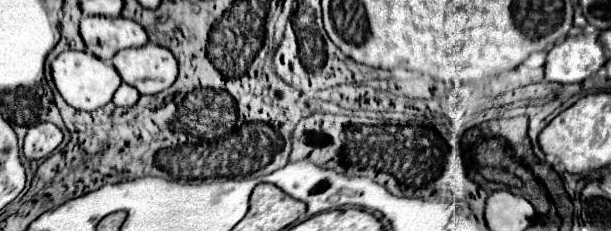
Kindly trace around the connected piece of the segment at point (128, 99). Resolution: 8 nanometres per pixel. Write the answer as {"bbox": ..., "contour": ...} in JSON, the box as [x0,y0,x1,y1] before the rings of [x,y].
{"bbox":[113,82,139,108],"contour":[[[125,82],[117,88],[117,92],[115,92],[115,96],[113,96],[113,102],[115,102],[117,106],[125,106],[125,108],[133,106],[137,100],[139,100],[139,92],[135,92],[135,88],[131,88],[131,86],[125,84]]]}

